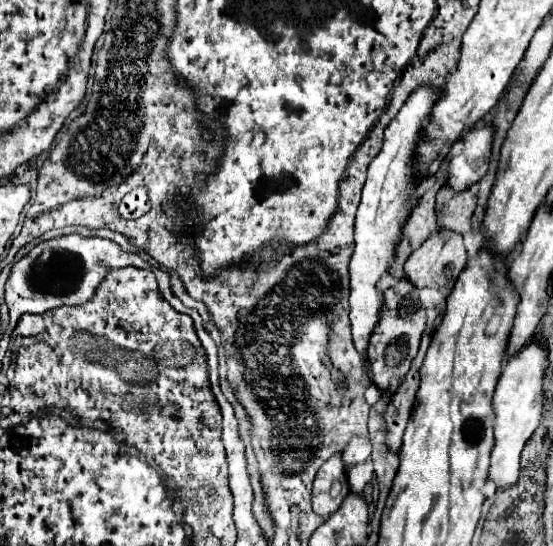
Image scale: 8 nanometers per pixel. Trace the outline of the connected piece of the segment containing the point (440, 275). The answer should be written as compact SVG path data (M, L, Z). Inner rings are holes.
M433 232L405 262L405 276L415 284L415 286L429 286L437 288L443 296L447 296L459 276L459 272L467 264L467 250L463 244L461 236L455 236L455 232Z

